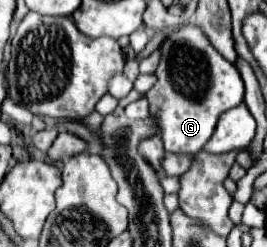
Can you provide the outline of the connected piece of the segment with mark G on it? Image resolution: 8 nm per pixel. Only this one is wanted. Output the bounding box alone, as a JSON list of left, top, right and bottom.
[147,27,243,153]

